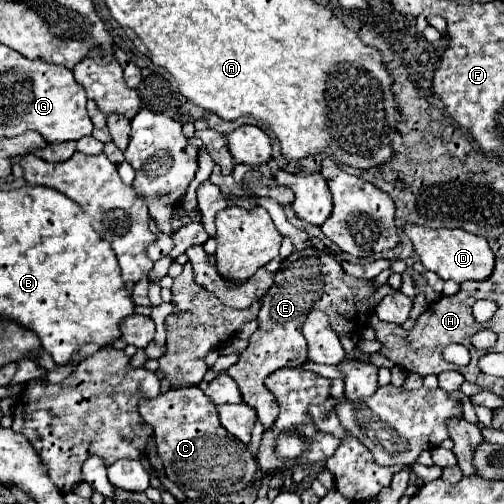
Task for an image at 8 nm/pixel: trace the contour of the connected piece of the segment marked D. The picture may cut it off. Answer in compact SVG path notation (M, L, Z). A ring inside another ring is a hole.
M406 224L404 234L412 240L424 268L436 272L442 280L454 280L458 284L464 280L486 280L494 270L494 254L488 242L476 234L464 232L462 228L432 230L418 224Z

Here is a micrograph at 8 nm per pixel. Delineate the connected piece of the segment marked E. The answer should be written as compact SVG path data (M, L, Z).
M324 252L320 256L290 256L280 264L280 270L274 272L272 288L262 298L262 308L256 320L258 330L250 336L248 348L240 354L240 362L226 370L226 374L232 376L238 384L242 400L256 410L258 420L264 424L264 428L270 428L278 416L276 398L272 396L272 392L268 392L268 388L264 388L264 380L284 366L296 368L308 360L308 346L302 334L302 324L308 312L324 312L336 334L358 334L368 324L374 310L368 302L368 298L376 292L372 284L372 280L346 276L342 264L336 260L336 254Z

